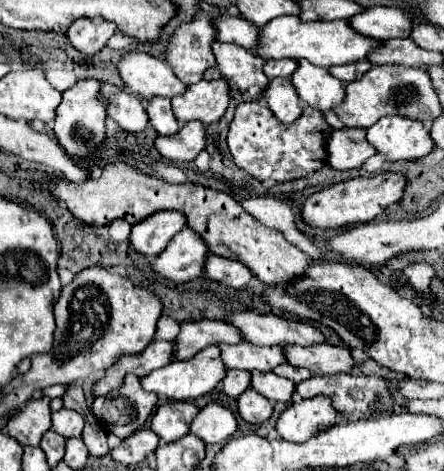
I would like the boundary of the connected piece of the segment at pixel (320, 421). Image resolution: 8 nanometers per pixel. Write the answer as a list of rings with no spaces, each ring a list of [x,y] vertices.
[[[325,396],[297,400],[277,420],[277,432],[285,440],[305,442],[325,426],[335,424],[335,408]]]

